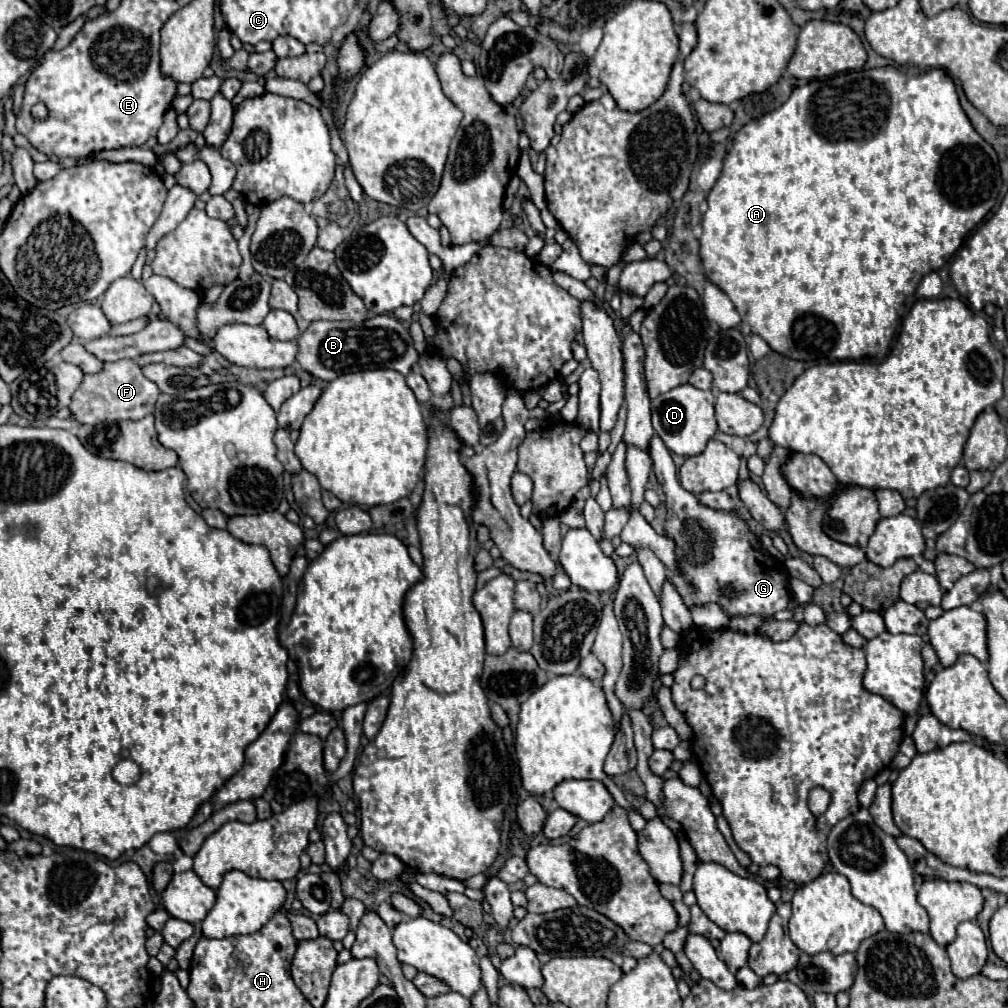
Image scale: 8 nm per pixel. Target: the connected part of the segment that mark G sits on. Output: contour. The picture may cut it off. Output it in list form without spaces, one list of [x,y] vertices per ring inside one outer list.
[[[653,437],[649,455],[653,459],[657,481],[665,493],[665,531],[675,541],[679,567],[675,573],[667,573],[667,579],[675,585],[675,589],[679,589],[683,603],[687,607],[717,603],[727,617],[773,617],[777,611],[787,609],[793,593],[789,589],[789,573],[785,563],[763,553],[759,535],[755,535],[737,513],[703,507],[695,495],[685,491],[677,479],[671,453],[659,437]]]

